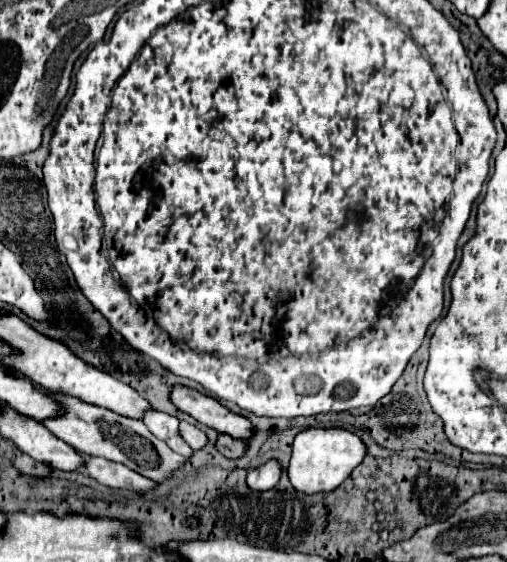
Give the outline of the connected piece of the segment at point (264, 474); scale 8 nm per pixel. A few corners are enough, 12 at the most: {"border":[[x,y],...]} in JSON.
{"border":[[275,460],[247,474],[247,486],[259,492],[271,490],[281,478]]}

